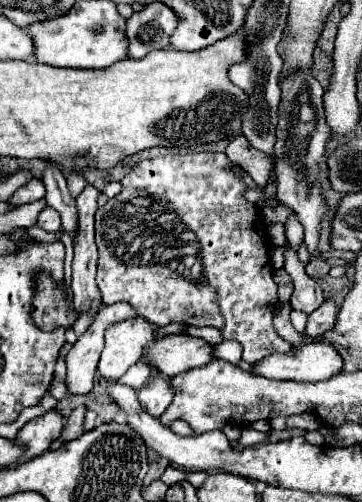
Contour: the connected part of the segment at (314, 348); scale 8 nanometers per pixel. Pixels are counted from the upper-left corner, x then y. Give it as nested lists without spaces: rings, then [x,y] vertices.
[[[325,341],[313,343],[313,345],[303,345],[299,349],[291,349],[289,353],[283,355],[269,355],[267,359],[261,359],[253,365],[253,373],[257,375],[265,375],[267,379],[291,379],[291,381],[325,381],[337,373],[343,371],[343,357],[339,355],[339,351]]]

